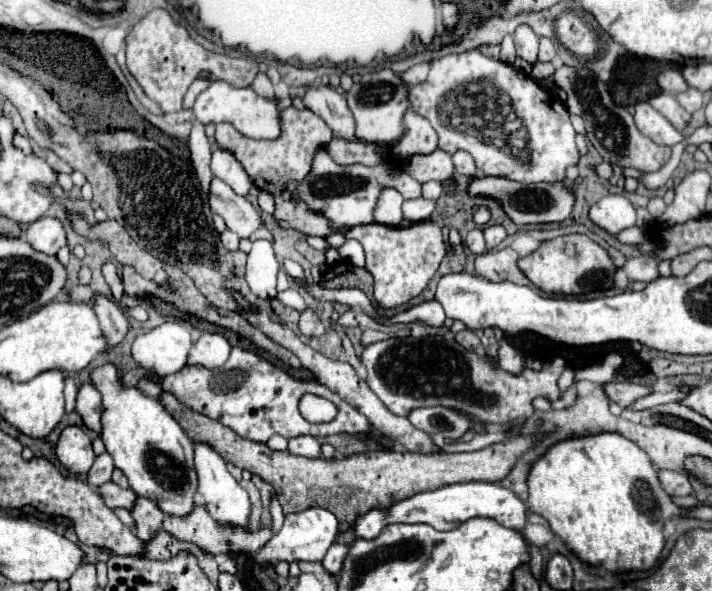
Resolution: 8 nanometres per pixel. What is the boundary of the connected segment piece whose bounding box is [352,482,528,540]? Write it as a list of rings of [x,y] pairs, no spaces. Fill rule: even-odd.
[[[470,482],[470,484],[450,484],[444,488],[438,488],[434,492],[420,492],[414,496],[414,500],[402,500],[388,510],[370,510],[368,514],[360,516],[354,522],[356,536],[366,536],[366,540],[378,536],[386,524],[392,522],[408,522],[408,524],[432,524],[438,530],[450,530],[458,528],[458,524],[464,524],[470,518],[496,518],[500,524],[506,524],[508,528],[522,530],[526,526],[526,504],[508,488],[490,484],[490,482]]]

